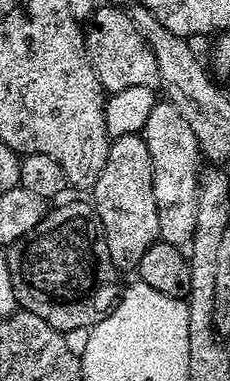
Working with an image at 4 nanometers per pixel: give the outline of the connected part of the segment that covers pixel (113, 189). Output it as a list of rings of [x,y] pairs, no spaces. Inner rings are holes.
[[[128,134],[122,138],[112,139],[109,143],[107,164],[103,164],[103,172],[91,191],[91,205],[97,211],[103,224],[103,232],[107,240],[107,252],[116,264],[118,271],[136,271],[139,260],[143,260],[143,252],[151,248],[161,237],[159,232],[159,212],[155,208],[155,188],[153,187],[153,169],[151,168],[151,152],[147,152],[147,144],[141,134]]]

